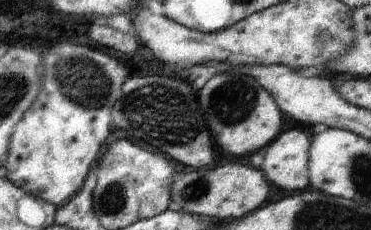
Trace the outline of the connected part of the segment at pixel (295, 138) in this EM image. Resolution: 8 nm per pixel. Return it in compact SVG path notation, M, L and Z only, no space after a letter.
M285 130L265 148L260 167L273 187L292 194L310 188L308 180L310 140L301 130Z

